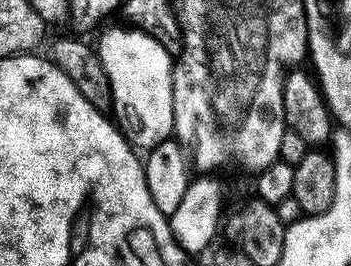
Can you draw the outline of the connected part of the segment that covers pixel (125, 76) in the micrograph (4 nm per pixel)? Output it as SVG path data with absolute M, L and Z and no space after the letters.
M136 26L130 28L108 28L100 36L98 51L102 70L106 70L106 78L112 91L112 112L120 123L120 128L143 150L151 150L163 140L173 135L172 119L174 118L174 102L172 101L172 77L174 60L159 42Z

